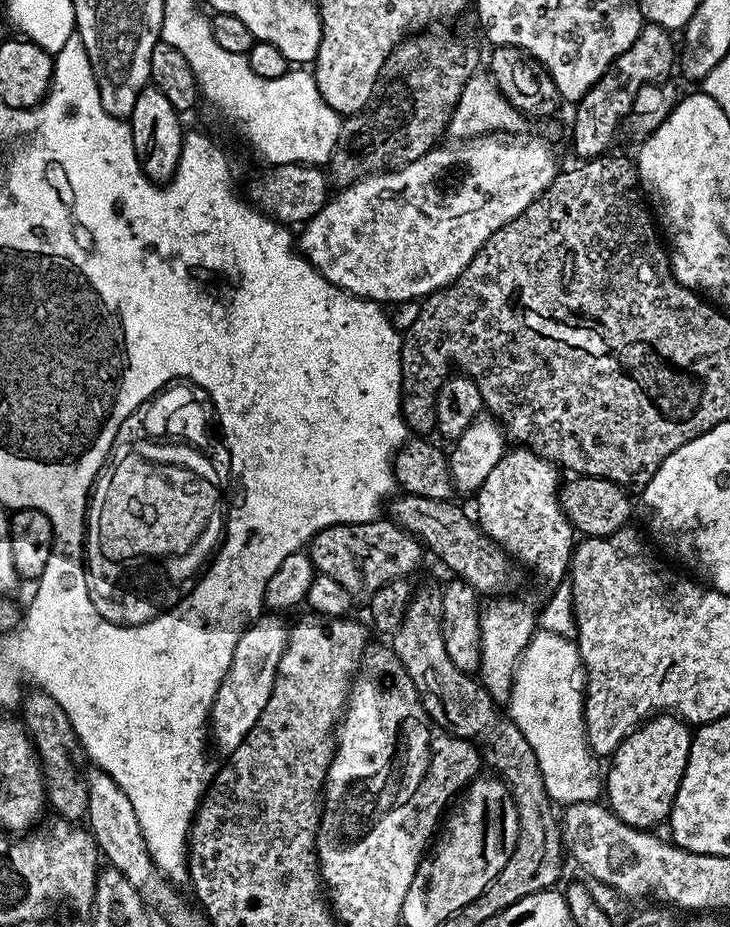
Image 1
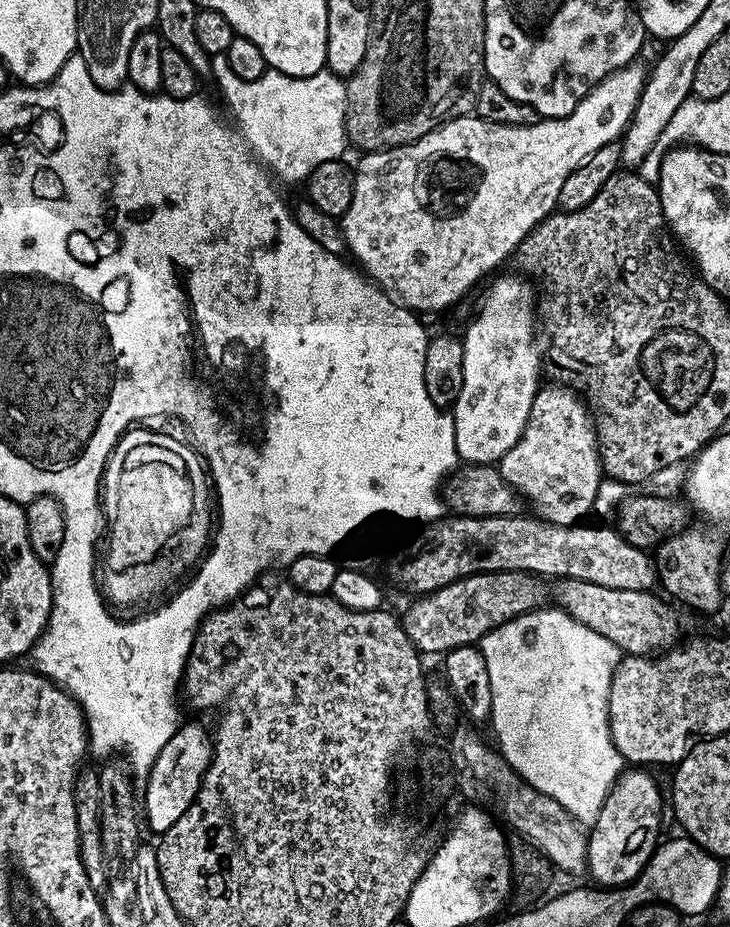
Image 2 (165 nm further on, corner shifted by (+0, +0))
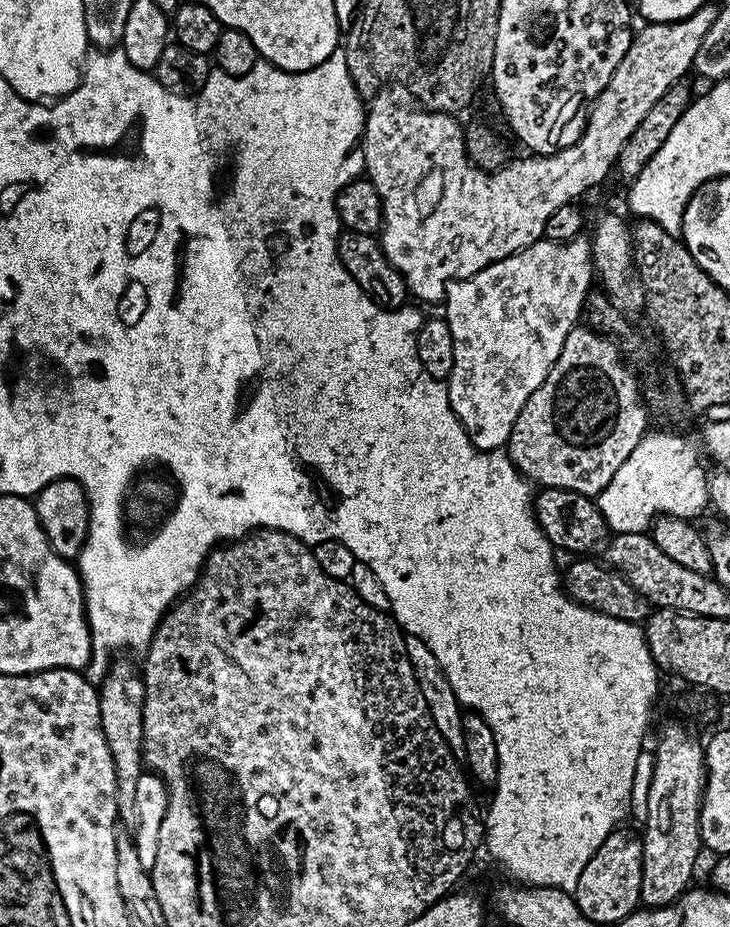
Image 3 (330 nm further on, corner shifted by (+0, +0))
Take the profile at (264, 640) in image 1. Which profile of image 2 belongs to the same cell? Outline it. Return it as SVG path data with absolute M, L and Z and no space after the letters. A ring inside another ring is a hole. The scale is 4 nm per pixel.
M181 723L176 732L162 746L154 766L148 771L142 788L142 812L146 817L146 828L155 834L162 834L186 814L186 810L194 802L194 798L200 789L200 783L204 772L212 761L213 737L200 724ZM148 815L148 816L147 816Z

